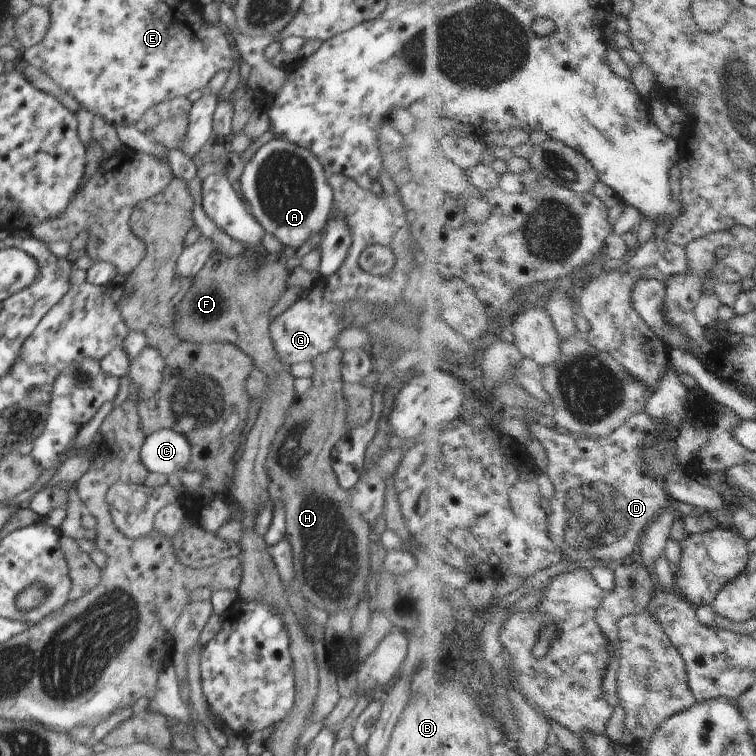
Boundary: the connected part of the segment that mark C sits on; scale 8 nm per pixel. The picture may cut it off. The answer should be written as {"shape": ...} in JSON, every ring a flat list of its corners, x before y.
{"shape":[[174,428,157,429,146,434,140,451,142,464,149,472,172,474,189,470,192,449,189,439]]}

